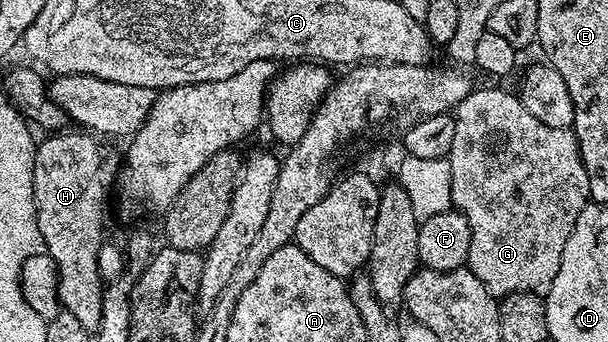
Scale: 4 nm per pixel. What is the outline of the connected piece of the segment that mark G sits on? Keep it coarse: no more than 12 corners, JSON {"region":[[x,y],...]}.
{"region":[[453,109],[451,203],[492,296],[545,294],[591,200],[571,128]]}

